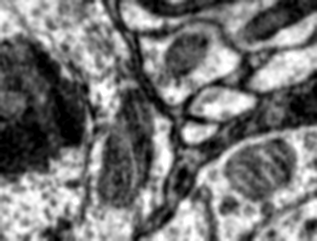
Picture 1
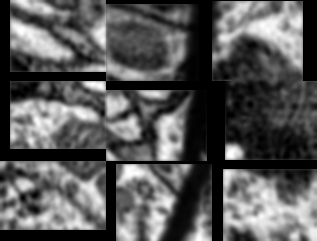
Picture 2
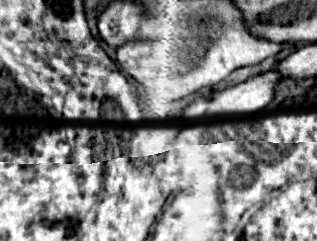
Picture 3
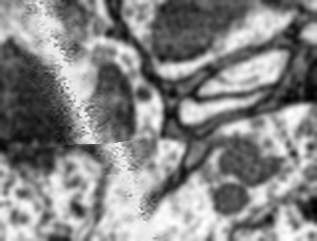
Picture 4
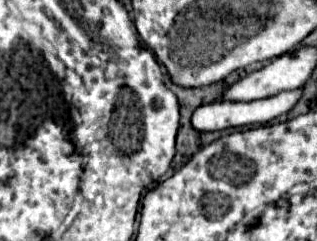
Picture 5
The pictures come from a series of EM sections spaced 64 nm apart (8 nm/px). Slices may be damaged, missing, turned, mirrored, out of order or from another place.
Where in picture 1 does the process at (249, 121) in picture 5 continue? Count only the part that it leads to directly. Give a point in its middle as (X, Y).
(193, 133)

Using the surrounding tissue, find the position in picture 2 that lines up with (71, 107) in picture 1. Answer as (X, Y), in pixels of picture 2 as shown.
(234, 112)

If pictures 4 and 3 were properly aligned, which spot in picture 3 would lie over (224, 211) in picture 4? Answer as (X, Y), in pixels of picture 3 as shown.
(231, 188)

